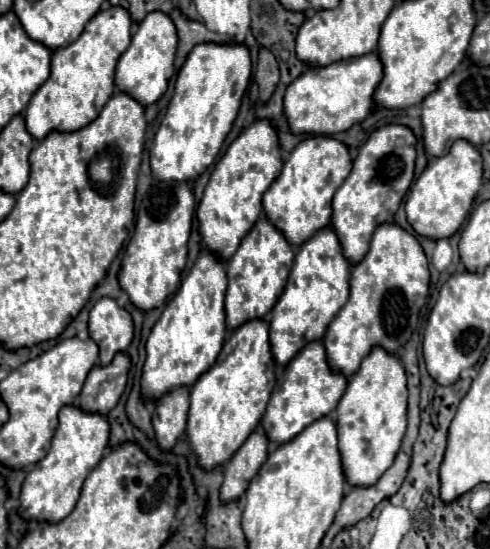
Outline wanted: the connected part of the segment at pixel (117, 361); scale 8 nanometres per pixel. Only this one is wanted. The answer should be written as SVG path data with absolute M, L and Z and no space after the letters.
M124 351L116 353L112 363L96 365L88 373L78 405L86 411L106 415L120 401L128 383L128 371L130 371L130 355Z

